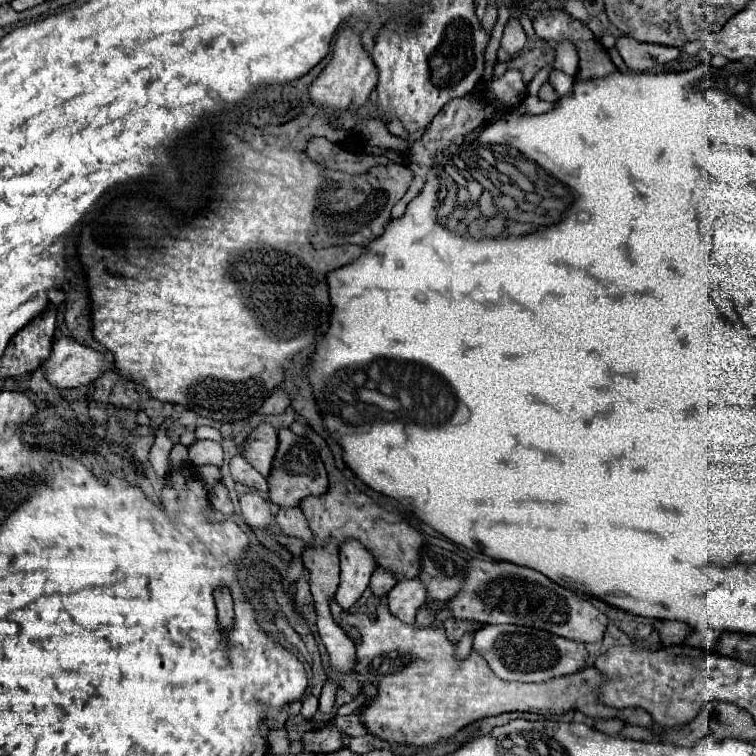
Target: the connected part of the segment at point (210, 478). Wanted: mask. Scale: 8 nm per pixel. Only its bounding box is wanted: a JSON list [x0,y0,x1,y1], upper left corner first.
[198,465,220,489]

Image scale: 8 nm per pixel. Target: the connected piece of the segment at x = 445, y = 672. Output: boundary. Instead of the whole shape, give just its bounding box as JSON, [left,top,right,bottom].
[342,605,632,747]

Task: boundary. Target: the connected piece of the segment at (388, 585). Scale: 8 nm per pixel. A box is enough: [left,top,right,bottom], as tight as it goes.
[370,569,396,595]

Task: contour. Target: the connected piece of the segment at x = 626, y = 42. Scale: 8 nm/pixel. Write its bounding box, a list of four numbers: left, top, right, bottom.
[616,37,678,73]

